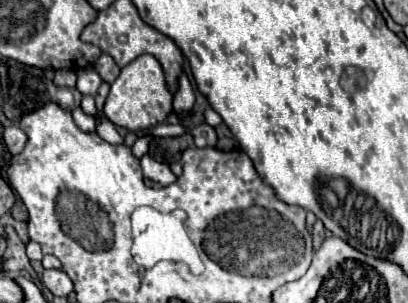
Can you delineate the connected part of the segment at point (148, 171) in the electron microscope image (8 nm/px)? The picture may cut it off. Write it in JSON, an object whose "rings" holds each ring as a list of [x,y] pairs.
{"rings":[[[146,154],[140,162],[142,162],[144,176],[150,178],[150,180],[154,180],[154,182],[158,182],[160,186],[168,186],[168,184],[172,184],[172,182],[176,180],[176,176],[172,174],[172,170],[170,170],[166,164],[156,162],[156,160],[150,158],[148,154]]]}

